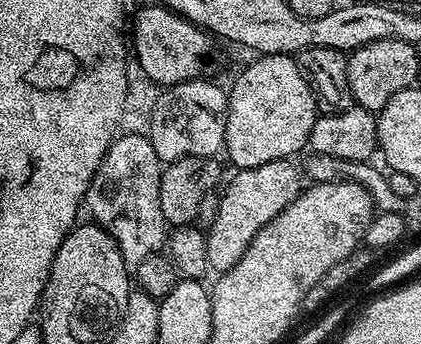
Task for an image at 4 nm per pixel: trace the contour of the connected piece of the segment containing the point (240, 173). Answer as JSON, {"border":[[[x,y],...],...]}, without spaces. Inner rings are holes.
{"border":[[[289,159],[272,161],[254,169],[238,169],[232,174],[234,177],[230,179],[229,186],[228,181],[224,186],[225,193],[220,194],[215,223],[205,234],[208,268],[214,274],[220,275],[235,267],[235,263],[243,259],[251,239],[255,239],[255,235],[259,235],[259,231],[267,227],[275,215],[279,215],[279,211],[283,211],[299,196],[303,188],[303,173],[293,164]]]}

